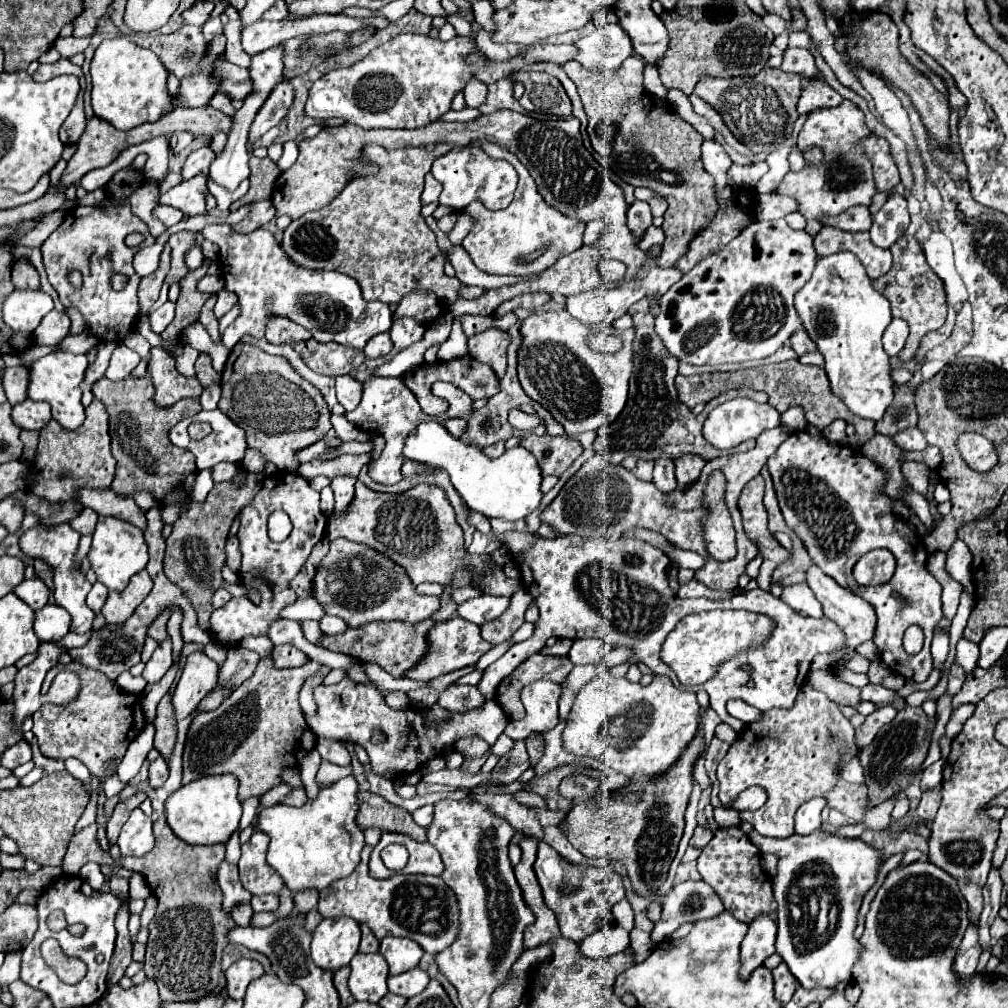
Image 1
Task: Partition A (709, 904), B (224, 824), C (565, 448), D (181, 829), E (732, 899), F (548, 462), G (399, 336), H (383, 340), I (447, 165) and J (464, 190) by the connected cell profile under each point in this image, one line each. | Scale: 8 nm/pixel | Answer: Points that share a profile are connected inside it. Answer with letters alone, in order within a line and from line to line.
A
B D
C F
E
G
H
I J

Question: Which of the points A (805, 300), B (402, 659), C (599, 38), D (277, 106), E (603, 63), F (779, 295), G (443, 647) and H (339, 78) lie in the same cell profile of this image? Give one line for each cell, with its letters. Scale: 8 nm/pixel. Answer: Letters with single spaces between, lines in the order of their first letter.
A
B
C E
D
F
G
H

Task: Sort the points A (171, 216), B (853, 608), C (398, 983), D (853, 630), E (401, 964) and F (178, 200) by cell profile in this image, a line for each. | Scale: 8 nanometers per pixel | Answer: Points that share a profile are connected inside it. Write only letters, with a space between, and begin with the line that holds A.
A
B D
C
E
F

